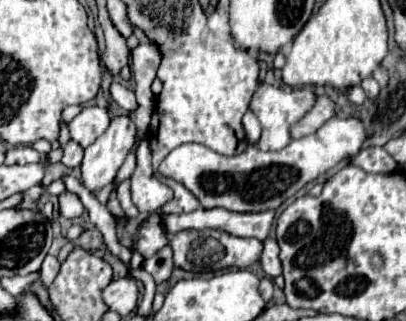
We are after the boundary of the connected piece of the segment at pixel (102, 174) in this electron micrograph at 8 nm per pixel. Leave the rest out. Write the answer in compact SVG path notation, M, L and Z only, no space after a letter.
M114 117L104 135L100 135L90 147L84 149L84 159L80 165L82 185L90 193L110 185L134 143L136 127L132 117Z

